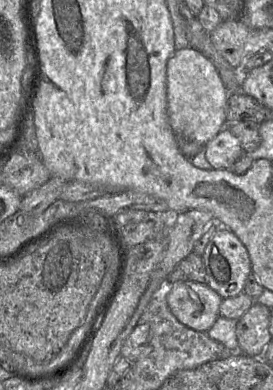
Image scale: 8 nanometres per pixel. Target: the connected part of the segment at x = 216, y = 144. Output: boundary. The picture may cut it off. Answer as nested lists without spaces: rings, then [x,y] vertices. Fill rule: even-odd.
[[[224,127],[204,145],[207,161],[214,169],[229,169],[245,153],[239,139]]]

